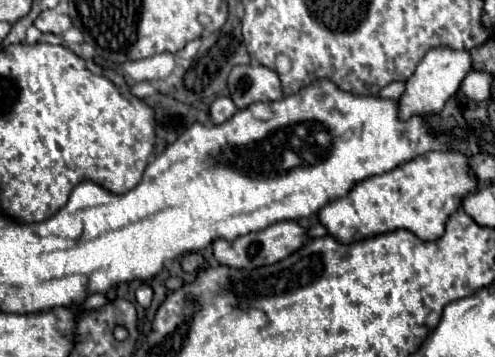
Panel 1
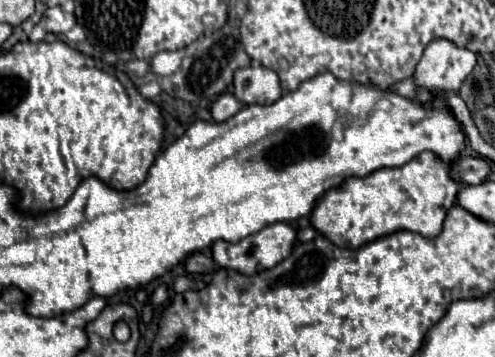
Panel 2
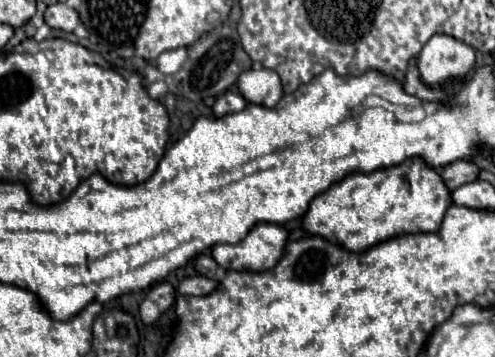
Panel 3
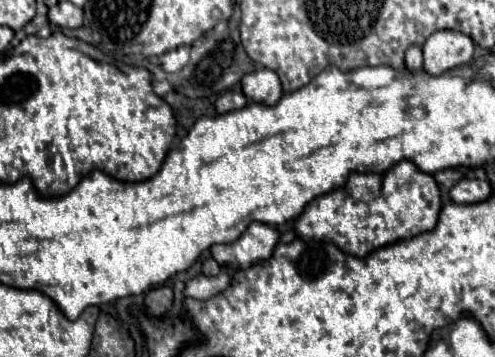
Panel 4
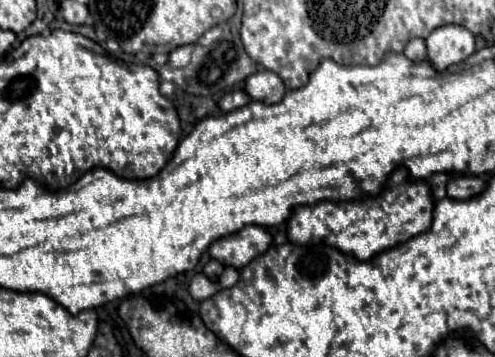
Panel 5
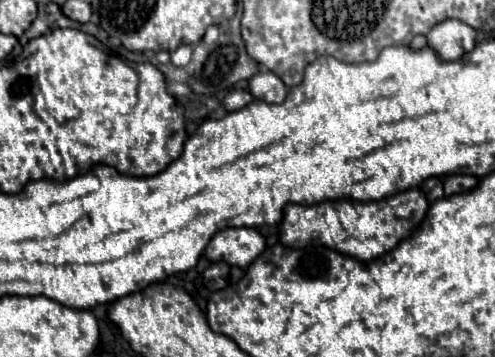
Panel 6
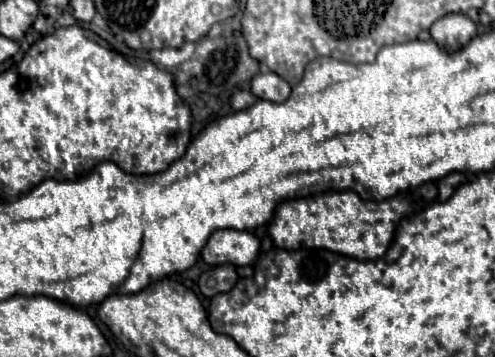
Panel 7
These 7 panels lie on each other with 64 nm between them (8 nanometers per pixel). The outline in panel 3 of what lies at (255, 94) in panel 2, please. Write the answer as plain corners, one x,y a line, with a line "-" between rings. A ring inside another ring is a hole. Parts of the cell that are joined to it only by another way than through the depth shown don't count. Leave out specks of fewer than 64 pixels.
250,68
238,76
238,92
252,104
276,106
282,98
280,78
268,68

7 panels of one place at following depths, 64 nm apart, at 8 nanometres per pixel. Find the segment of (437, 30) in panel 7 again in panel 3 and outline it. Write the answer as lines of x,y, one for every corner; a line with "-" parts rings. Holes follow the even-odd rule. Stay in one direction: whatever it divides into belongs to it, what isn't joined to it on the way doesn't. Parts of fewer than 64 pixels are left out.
446,34
432,36
420,52
418,70
424,84
460,84
472,70
476,60
474,50

